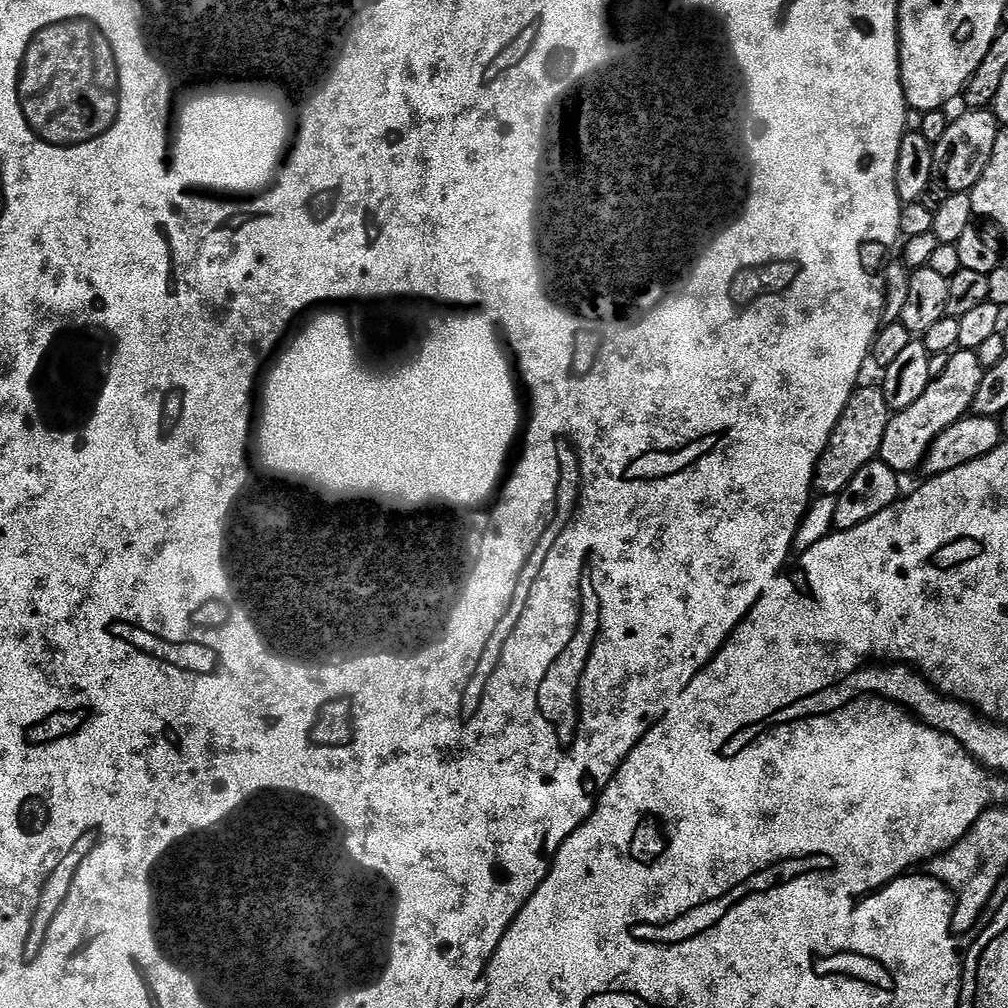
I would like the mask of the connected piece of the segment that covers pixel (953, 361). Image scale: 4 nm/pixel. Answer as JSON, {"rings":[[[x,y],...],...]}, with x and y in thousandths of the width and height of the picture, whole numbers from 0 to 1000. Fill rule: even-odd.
{"rings":[[[949,347],[943,350],[935,375],[924,377],[919,383],[919,391],[915,391],[915,395],[911,395],[907,403],[899,403],[899,407],[888,410],[882,416],[871,455],[891,470],[905,468],[908,464],[910,467],[916,461],[917,451],[921,449],[931,431],[963,410],[966,391],[970,391],[970,383],[974,383],[977,368],[967,348]]]}

